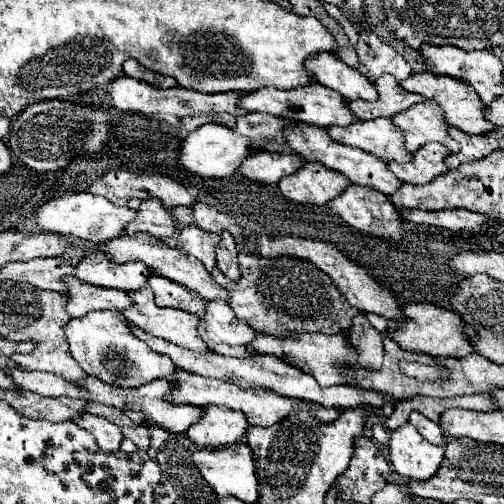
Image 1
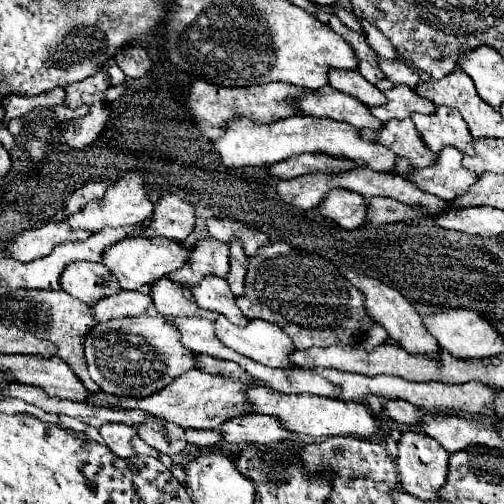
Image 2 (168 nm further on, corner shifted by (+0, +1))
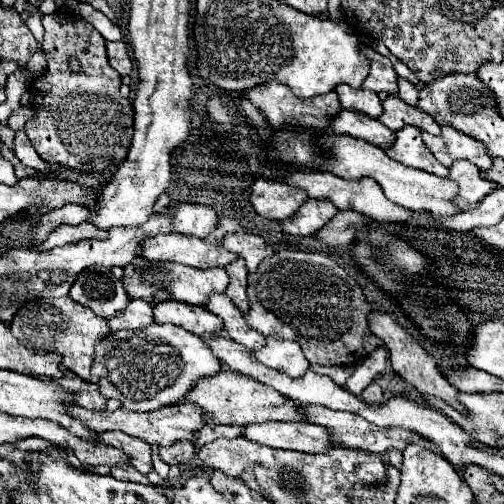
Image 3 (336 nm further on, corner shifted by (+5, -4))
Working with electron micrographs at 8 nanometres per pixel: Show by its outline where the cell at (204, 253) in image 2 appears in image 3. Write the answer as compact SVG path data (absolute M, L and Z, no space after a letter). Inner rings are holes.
M134 258L126 268L122 276L122 284L126 294L134 300L146 300L150 304L160 304L162 300L180 300L192 306L204 306L208 302L208 296L212 292L224 292L228 286L228 274L224 268L210 268L210 270L198 270L184 264L172 264L172 262L148 262L144 258Z

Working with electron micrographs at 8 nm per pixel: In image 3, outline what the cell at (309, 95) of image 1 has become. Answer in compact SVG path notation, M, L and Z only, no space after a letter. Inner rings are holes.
M342 110L342 114L338 114L338 118L330 122L330 126L336 134L348 134L352 138L366 140L378 148L388 148L396 140L396 132L386 128L380 120L370 120L366 118L366 114L358 112Z

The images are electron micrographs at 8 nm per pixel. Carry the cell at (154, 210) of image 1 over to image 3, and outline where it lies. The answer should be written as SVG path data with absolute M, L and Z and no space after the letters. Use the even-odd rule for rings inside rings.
M182 204L174 210L172 232L206 238L216 230L218 222L220 218L212 208L202 204Z

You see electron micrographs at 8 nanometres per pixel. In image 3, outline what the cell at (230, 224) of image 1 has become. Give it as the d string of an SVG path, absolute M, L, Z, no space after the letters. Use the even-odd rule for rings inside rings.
M245 232L244 234L228 234L220 242L226 250L240 254L246 260L248 272L256 272L258 264L264 258L270 258L274 254L274 248L262 238L262 236Z

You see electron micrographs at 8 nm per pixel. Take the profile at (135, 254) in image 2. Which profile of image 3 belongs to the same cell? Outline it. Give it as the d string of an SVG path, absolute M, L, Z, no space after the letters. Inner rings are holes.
M158 234L144 242L142 258L150 262L180 262L192 268L224 268L238 254L224 250L220 244L206 244L186 234Z

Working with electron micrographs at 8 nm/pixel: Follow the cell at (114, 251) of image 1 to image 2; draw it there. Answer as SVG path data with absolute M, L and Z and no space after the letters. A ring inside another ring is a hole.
M203 277L197 285L191 285L189 291L201 309L217 311L235 325L243 325L243 321L247 321L239 311L235 295L229 291L229 285L223 277Z

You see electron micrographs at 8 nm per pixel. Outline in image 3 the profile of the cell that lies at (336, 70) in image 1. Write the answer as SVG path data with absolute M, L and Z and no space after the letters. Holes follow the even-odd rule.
M340 84L340 86L336 86L336 94L338 94L338 98L340 98L340 102L346 110L362 112L370 118L378 118L384 112L376 92L370 92L370 90L364 90L364 88L354 90L346 84Z

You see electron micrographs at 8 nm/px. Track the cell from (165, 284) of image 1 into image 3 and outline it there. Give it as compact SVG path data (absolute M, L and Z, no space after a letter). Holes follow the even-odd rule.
M160 302L154 306L154 318L158 324L174 324L192 334L218 334L222 320L208 312L204 306L190 306L184 302Z

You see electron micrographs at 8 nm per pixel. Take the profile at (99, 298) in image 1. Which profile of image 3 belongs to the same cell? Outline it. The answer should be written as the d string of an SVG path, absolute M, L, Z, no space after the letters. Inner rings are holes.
M132 300L126 312L122 312L118 318L108 320L112 330L140 330L154 322L152 304L146 300Z

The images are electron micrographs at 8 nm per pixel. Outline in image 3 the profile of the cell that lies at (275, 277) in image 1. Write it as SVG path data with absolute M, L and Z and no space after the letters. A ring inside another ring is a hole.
M276 252L254 274L248 274L248 298L250 312L244 314L246 322L264 336L300 342L310 364L358 366L382 346L382 340L370 332L370 306L360 286L326 254Z

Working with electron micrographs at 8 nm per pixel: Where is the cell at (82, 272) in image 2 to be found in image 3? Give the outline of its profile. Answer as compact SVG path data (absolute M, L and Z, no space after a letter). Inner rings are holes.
M110 268L84 270L70 288L70 298L82 306L88 306L102 318L118 316L130 302L118 270L112 272Z

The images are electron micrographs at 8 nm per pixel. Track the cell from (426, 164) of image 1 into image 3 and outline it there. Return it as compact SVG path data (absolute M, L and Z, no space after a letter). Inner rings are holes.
M466 160L454 162L454 166L450 168L450 180L454 180L460 186L458 192L460 210L474 210L480 204L480 200L496 188L494 182L482 178L478 166Z

